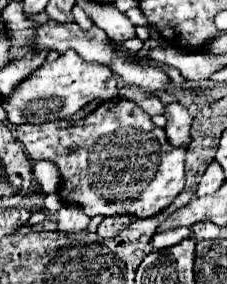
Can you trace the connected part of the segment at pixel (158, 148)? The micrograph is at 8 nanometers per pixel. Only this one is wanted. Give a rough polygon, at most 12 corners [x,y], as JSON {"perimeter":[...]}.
{"perimeter":[[126,98],[68,126],[16,126],[64,204],[150,218],[184,190],[184,148]]}

